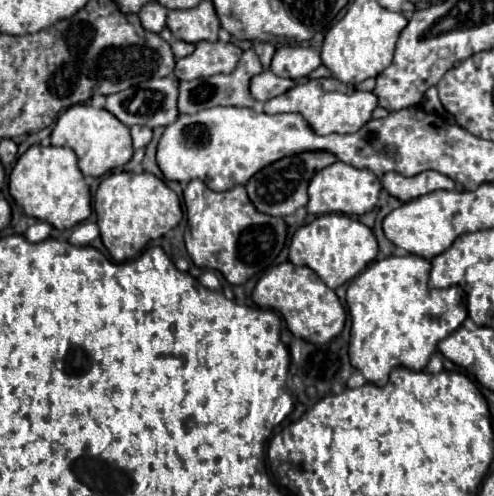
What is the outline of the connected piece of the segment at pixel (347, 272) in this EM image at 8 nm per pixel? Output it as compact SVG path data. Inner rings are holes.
M329 213L317 216L313 222L303 224L291 238L289 262L295 266L307 266L319 274L319 278L335 290L337 286L355 278L371 264L377 256L377 240L373 232L355 217L345 214Z

